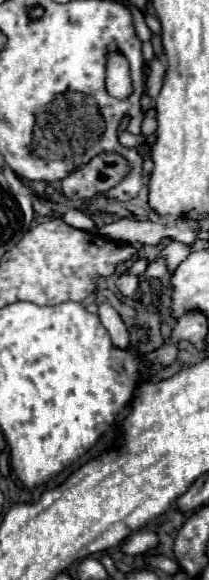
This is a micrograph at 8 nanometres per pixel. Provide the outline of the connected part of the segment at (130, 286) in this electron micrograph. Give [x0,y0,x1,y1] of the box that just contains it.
[116,272,138,296]

